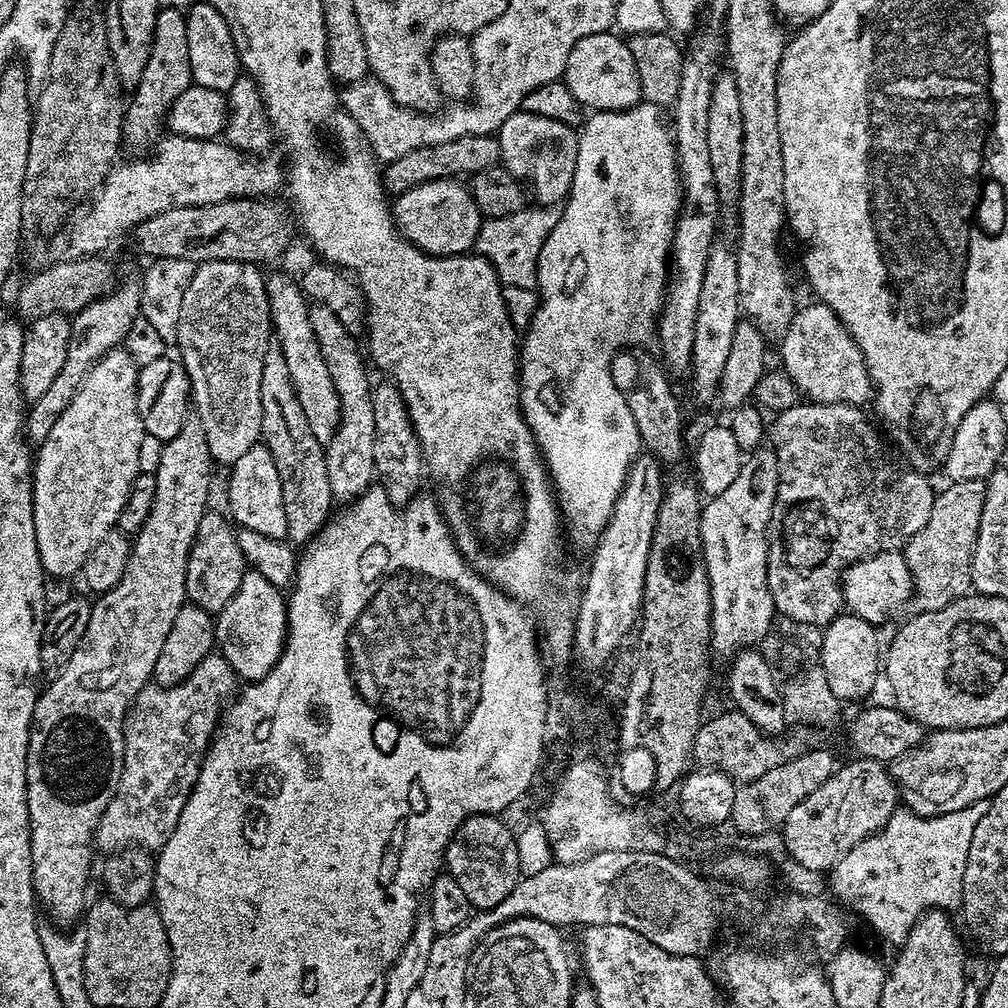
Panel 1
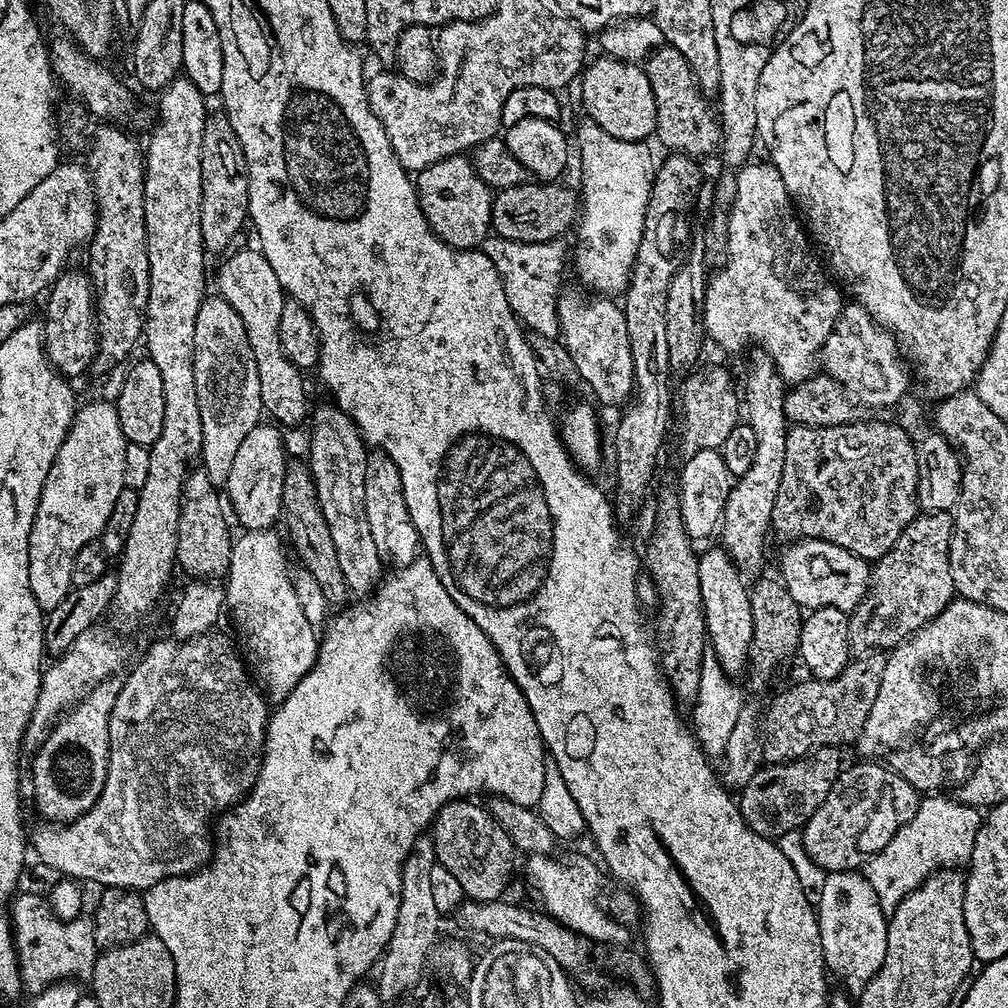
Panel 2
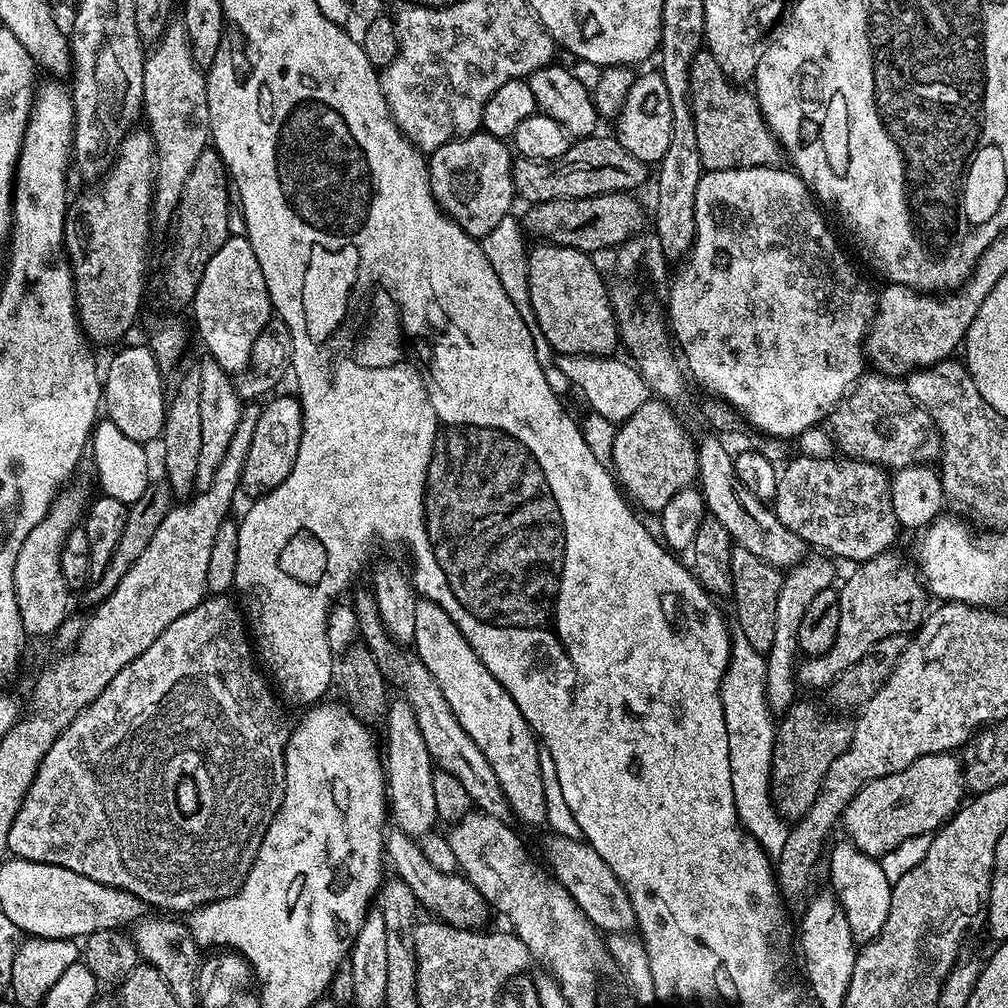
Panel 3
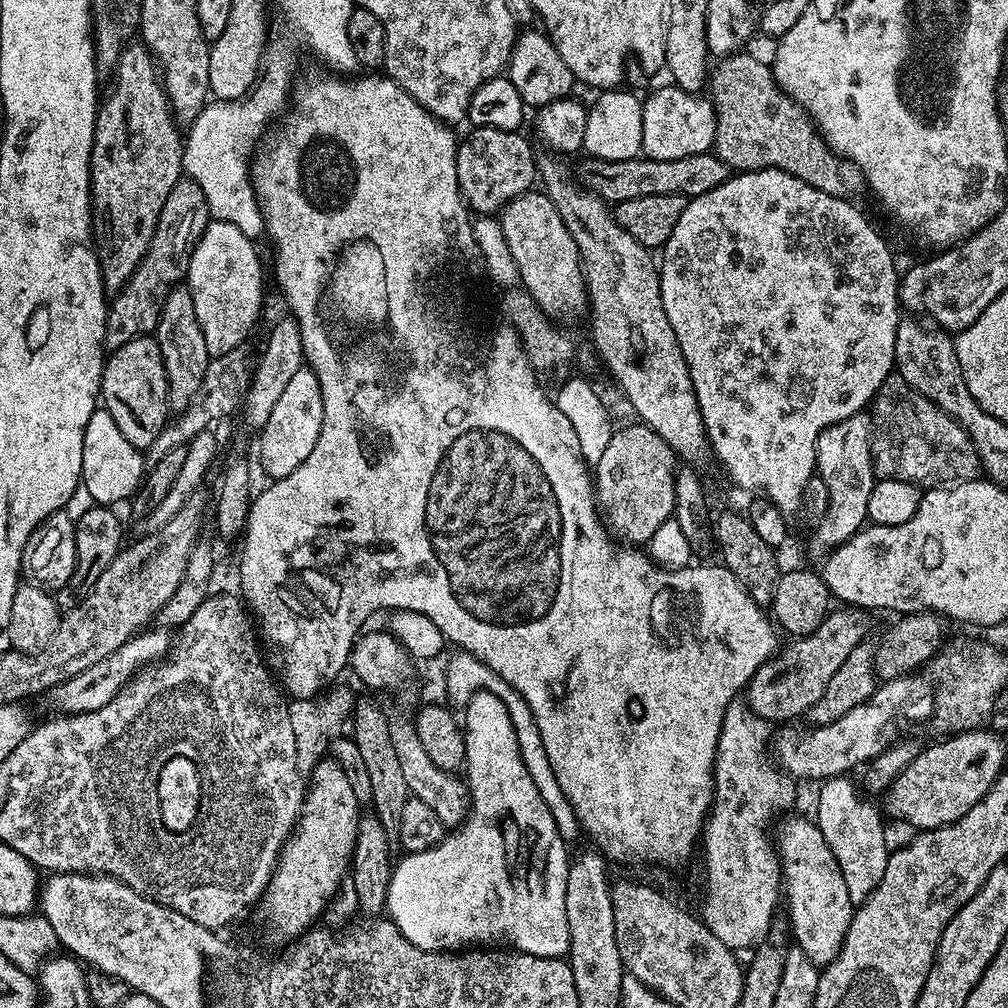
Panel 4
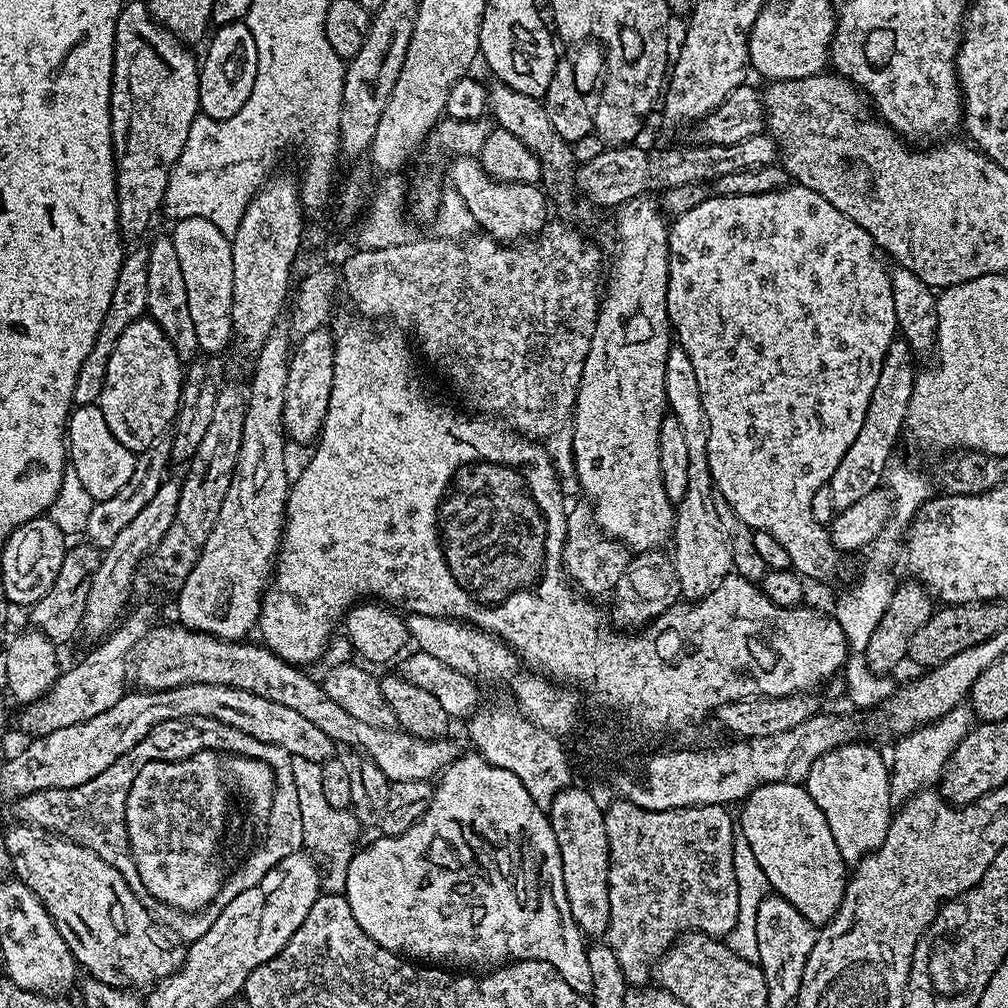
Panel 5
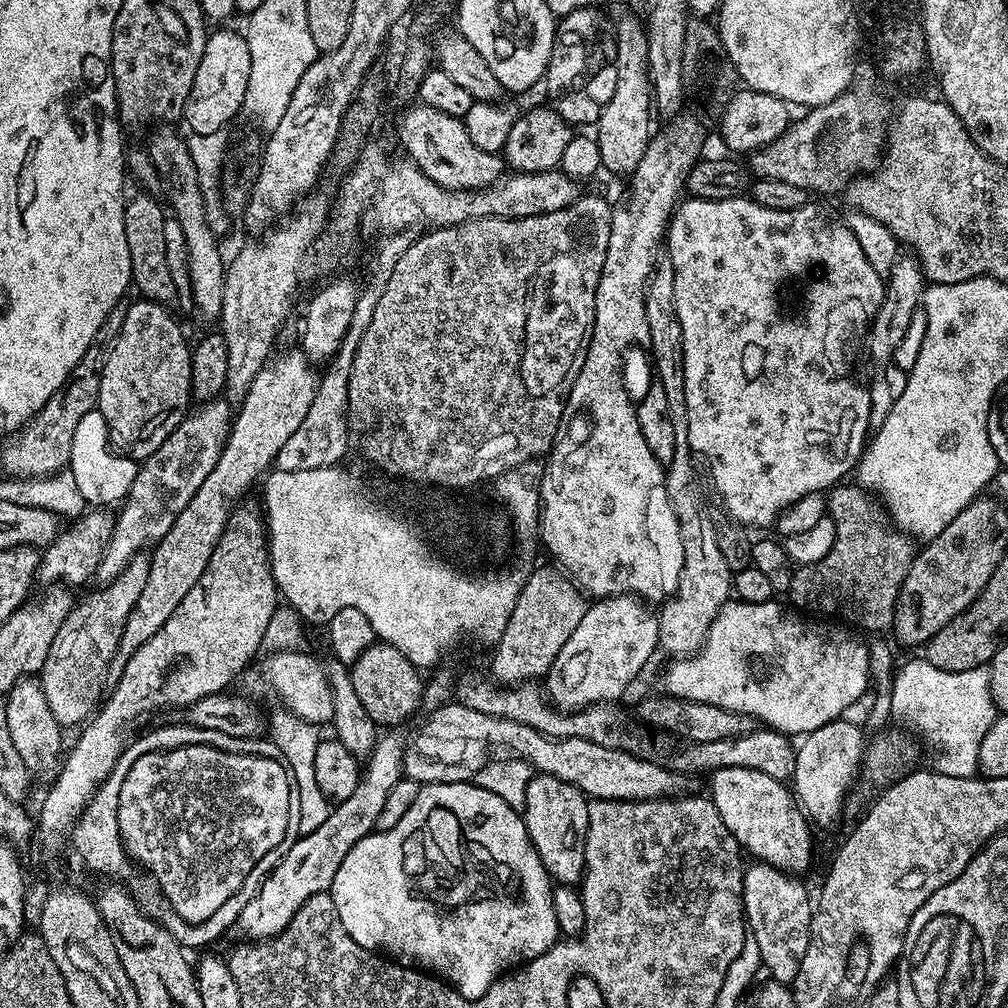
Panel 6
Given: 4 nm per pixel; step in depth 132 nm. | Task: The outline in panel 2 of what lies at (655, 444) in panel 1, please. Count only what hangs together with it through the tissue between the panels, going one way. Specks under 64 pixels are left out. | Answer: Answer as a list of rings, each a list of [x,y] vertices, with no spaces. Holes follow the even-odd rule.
[[[565,291],[557,302],[558,318],[560,319],[560,337],[564,348],[574,360],[578,374],[583,383],[592,387],[592,392],[604,404],[620,404],[624,406],[633,399],[636,379],[634,378],[634,354],[630,352],[630,330],[626,330],[624,309],[615,299],[592,298],[587,300],[585,293]]]

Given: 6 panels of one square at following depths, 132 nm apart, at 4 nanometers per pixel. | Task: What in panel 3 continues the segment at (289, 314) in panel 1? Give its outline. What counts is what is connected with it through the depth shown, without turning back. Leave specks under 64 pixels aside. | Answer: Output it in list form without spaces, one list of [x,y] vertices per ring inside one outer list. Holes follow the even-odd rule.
[[[229,235],[218,254],[208,260],[198,282],[190,311],[196,319],[200,340],[208,347],[207,355],[230,374],[243,373],[251,365],[254,342],[268,321],[273,319],[272,303],[266,290],[267,281],[248,239]]]

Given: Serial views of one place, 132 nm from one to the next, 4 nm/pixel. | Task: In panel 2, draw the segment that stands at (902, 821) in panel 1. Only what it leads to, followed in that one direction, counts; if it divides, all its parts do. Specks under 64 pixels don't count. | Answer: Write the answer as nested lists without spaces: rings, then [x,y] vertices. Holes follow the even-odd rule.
[[[928,794],[921,799],[916,808],[914,818],[906,822],[886,842],[886,846],[878,854],[869,856],[862,865],[862,871],[866,882],[870,882],[870,887],[874,889],[874,894],[878,894],[878,902],[882,906],[885,914],[890,914],[915,888],[922,886],[935,872],[945,870],[956,870],[961,866],[967,865],[968,860],[972,857],[974,850],[974,838],[978,834],[982,823],[982,812],[979,808],[972,808],[969,804],[960,803],[959,799],[950,800],[946,794]]]

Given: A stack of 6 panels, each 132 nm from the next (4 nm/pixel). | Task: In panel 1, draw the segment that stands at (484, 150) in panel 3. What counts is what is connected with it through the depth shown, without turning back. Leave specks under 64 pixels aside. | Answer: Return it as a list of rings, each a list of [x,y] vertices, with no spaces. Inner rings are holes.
[[[459,179],[431,180],[422,186],[414,186],[395,197],[391,209],[397,232],[431,256],[462,256],[476,247],[482,223],[480,207]]]

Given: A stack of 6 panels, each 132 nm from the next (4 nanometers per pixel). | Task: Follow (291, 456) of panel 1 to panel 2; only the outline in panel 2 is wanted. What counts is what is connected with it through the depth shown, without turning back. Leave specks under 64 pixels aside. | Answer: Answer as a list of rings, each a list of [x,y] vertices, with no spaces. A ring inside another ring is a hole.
[[[289,465],[286,478],[283,479],[282,502],[282,520],[283,523],[286,522],[286,528],[290,536],[290,538],[288,537],[288,540],[290,544],[292,542],[299,558],[302,560],[301,565],[303,566],[303,569],[310,572],[316,581],[320,583],[322,590],[324,590],[324,596],[329,604],[329,607],[345,607],[349,603],[350,593],[348,591],[348,587],[346,586],[345,578],[342,575],[342,568],[339,565],[338,554],[335,553],[333,538],[330,537],[329,527],[326,526],[325,516],[322,514],[320,503],[317,500],[316,483],[313,480],[311,469],[308,468],[307,465]]]

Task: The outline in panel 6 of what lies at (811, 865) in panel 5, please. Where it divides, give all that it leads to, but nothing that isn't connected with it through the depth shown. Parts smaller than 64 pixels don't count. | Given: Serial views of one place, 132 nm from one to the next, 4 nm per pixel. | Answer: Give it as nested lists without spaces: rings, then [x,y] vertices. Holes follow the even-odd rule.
[[[730,766],[718,768],[711,773],[707,791],[718,810],[722,814],[722,822],[726,822],[726,830],[734,834],[741,849],[748,852],[757,861],[769,864],[789,874],[804,874],[812,864],[812,831],[813,825],[809,817],[798,807],[798,801],[790,791],[789,785],[778,778],[770,778],[770,774],[762,774],[762,770],[750,770]]]

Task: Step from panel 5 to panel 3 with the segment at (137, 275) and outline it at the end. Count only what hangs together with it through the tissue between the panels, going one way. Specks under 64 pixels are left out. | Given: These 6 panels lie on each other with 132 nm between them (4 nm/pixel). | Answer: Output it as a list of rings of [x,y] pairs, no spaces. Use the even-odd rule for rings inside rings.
[[[209,146],[198,154],[198,162],[190,172],[184,193],[180,199],[179,209],[174,217],[176,228],[176,245],[172,252],[172,269],[168,272],[168,292],[178,307],[184,309],[191,305],[196,297],[198,282],[206,270],[208,260],[218,254],[218,250],[229,238],[230,209],[228,209],[228,192],[230,196],[230,177],[222,158],[215,147]]]

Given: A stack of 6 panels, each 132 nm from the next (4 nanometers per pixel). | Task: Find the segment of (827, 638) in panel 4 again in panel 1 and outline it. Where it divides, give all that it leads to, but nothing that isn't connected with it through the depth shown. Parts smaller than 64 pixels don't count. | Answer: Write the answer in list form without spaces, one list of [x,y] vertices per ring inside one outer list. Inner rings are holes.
[[[953,480],[947,486],[949,488],[936,492],[926,526],[922,526],[922,530],[918,530],[918,534],[914,534],[902,549],[912,575],[910,604],[916,612],[942,610],[942,606],[950,606],[950,602],[969,595],[972,588],[972,551],[978,538],[978,522],[982,520],[982,502],[986,502],[985,481]]]

